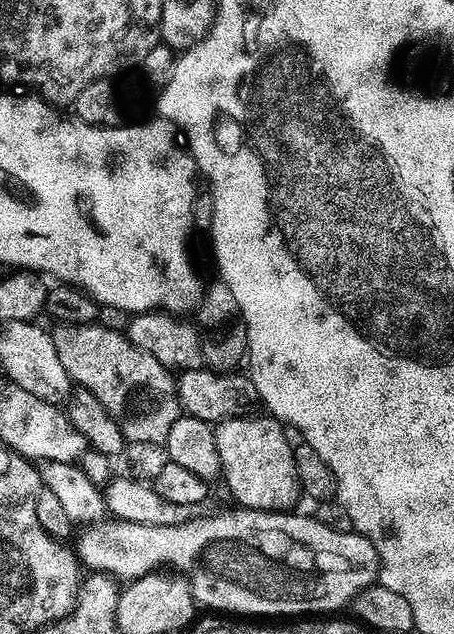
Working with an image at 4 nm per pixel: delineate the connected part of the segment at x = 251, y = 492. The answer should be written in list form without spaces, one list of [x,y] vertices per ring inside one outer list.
[[[258,415],[235,416],[217,421],[214,437],[216,438],[216,454],[220,454],[220,462],[222,463],[221,479],[226,480],[231,494],[238,499],[243,508],[255,508],[261,512],[290,512],[293,509],[293,504],[297,502],[298,496],[303,495],[296,474],[294,444],[286,437],[287,429],[273,416]]]

